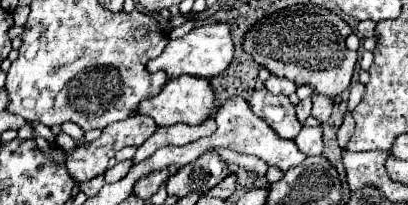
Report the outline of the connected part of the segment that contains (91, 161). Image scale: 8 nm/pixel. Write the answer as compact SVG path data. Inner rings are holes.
M136 114L136 116L130 116L130 118L126 118L126 120L114 122L112 126L108 126L108 128L102 130L102 134L100 134L98 140L88 142L88 144L84 144L84 146L76 146L74 152L66 152L66 168L68 168L70 176L72 176L76 182L88 182L88 180L92 180L94 176L104 174L108 160L114 158L114 154L116 154L120 148L124 148L124 146L142 146L154 132L156 132L156 124L152 122L152 118L142 116L142 114Z

